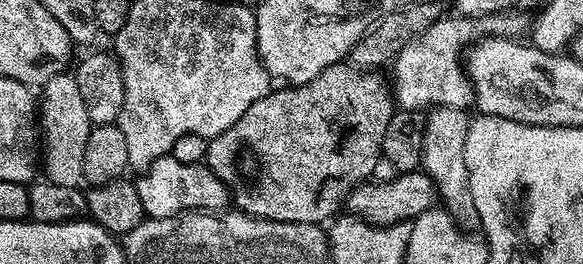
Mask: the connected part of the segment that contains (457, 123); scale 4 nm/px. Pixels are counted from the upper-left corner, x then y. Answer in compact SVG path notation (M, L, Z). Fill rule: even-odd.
M433 107L424 119L424 136L422 137L422 157L420 167L424 174L436 186L439 202L445 211L465 229L477 226L474 197L470 197L468 188L468 170L466 169L466 133L469 116L459 107Z

